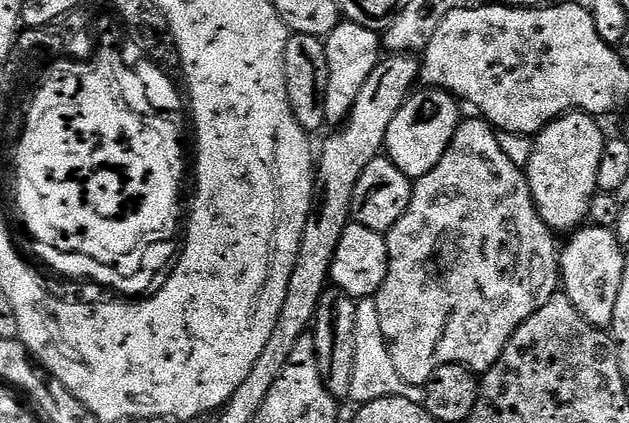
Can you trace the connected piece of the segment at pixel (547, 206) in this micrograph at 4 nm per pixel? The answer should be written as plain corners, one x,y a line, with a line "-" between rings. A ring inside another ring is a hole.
573,110
565,112
563,116
557,116
535,137
532,157
529,158
526,165
528,185
542,222
546,222
546,226
557,233
571,233
588,220
590,202
596,197
598,191
596,185
598,166
602,161
602,152
606,141
606,134
596,124
599,124
597,117
590,116
587,112

